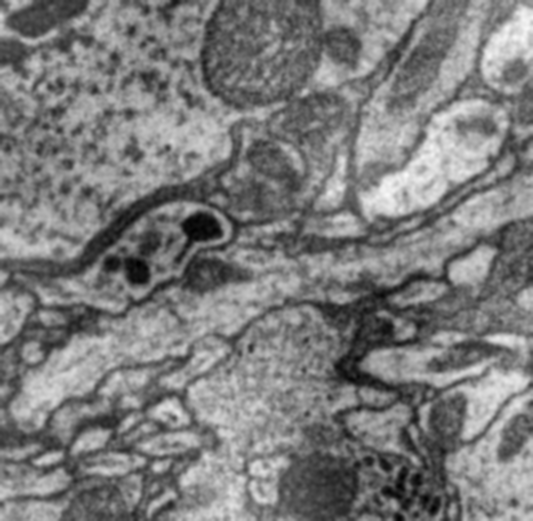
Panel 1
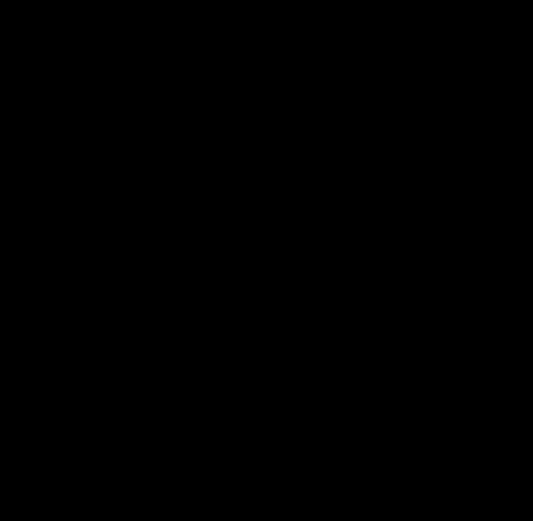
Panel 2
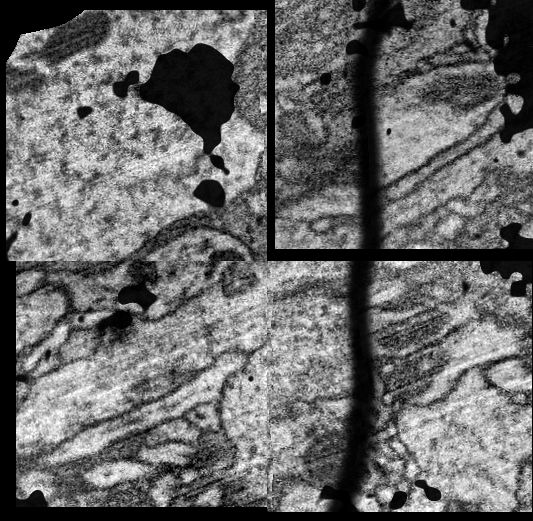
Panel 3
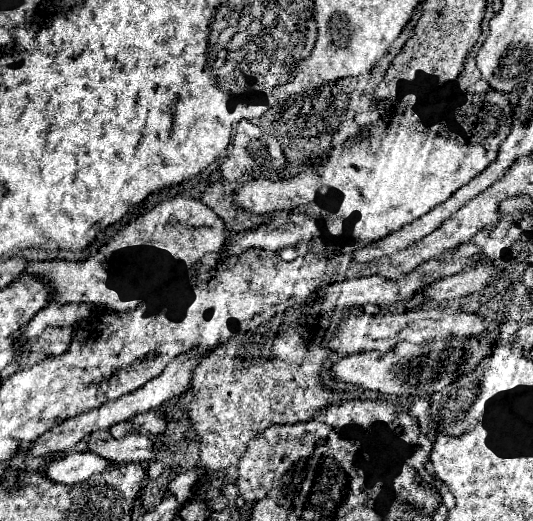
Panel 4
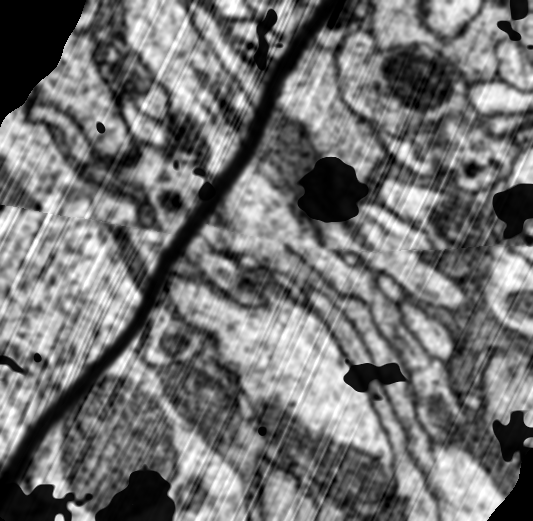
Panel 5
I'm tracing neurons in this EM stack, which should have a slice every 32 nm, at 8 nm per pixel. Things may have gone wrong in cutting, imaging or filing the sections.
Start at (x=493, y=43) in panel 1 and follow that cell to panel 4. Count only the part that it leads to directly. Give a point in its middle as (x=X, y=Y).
(x=519, y=36)

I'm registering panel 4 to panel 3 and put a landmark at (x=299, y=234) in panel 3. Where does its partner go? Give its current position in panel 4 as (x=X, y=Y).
(x=271, y=262)

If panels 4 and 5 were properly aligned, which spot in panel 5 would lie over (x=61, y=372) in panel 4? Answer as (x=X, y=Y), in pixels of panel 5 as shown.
(x=174, y=79)

